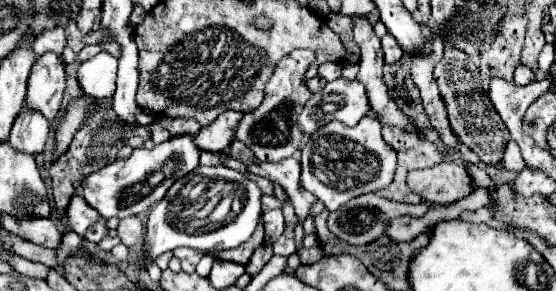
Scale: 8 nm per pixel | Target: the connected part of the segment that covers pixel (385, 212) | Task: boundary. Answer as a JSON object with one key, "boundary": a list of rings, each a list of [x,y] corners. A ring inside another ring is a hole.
{"boundary":[[[360,195],[356,199],[352,199],[352,203],[346,203],[344,207],[340,207],[340,211],[330,213],[328,217],[328,229],[340,239],[346,241],[350,245],[366,245],[378,237],[382,237],[386,233],[386,227],[390,223],[390,219],[394,217],[424,217],[428,213],[430,205],[428,203],[418,203],[418,205],[408,205],[408,203],[396,203],[378,195]]]}

